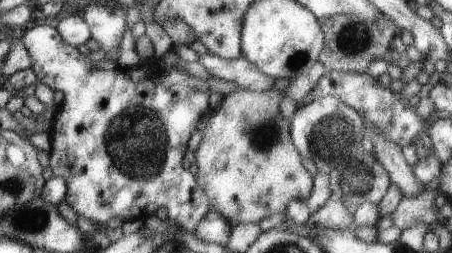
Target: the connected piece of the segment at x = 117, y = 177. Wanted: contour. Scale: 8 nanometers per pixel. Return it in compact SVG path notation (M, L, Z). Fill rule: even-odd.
M35 26L33 29L29 29L23 34L21 38L22 44L26 47L26 51L30 53L32 57L32 65L30 68L38 77L37 82L42 82L50 89L54 91L60 91L64 95L64 101L56 107L56 115L54 115L54 121L50 127L52 147L50 147L50 168L54 177L63 177L66 180L66 187L68 192L66 193L66 203L72 206L72 209L76 211L78 216L84 217L92 222L98 224L101 227L105 227L107 221L110 219L121 219L123 222L131 220L145 220L148 217L155 215L156 211L165 207L169 212L169 219L178 221L180 219L180 225L184 227L185 231L193 232L196 231L198 223L204 219L206 213L211 209L209 205L208 197L206 197L204 191L196 176L191 173L188 169L182 167L182 159L186 154L186 143L192 135L192 131L196 129L196 123L202 119L204 111L208 109L208 83L202 81L200 78L192 77L184 71L184 62L176 49L172 46L172 49L164 55L164 61L162 65L154 62L153 59L145 60L142 65L138 67L130 67L130 69L124 69L118 67L114 71L104 71L102 69L94 69L94 62L89 58L80 53L78 47L72 47L70 43L64 43L62 41L62 35L54 27L50 26Z

